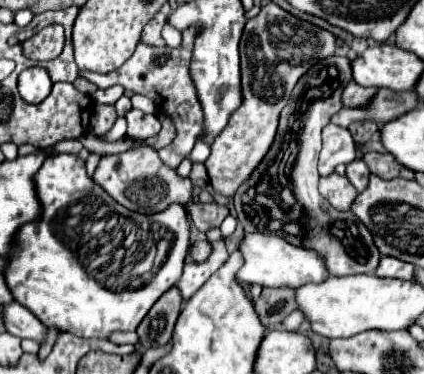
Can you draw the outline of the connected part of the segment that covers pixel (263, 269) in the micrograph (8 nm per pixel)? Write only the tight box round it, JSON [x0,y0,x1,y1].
[236,233,328,289]

